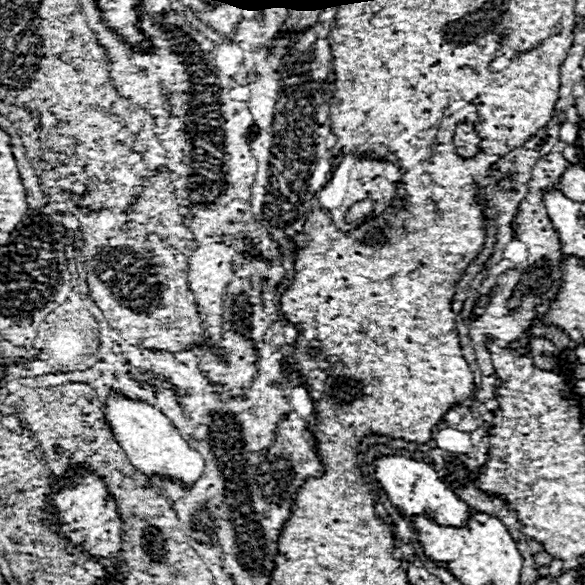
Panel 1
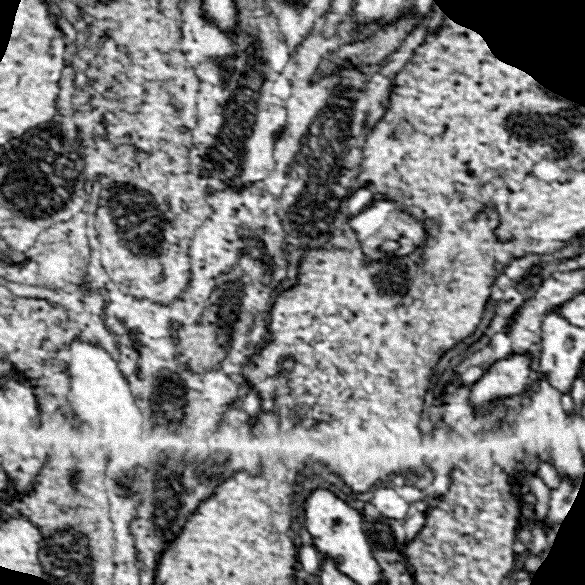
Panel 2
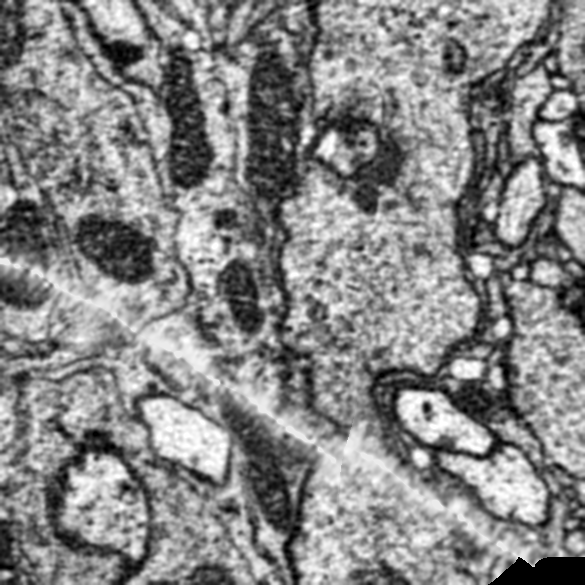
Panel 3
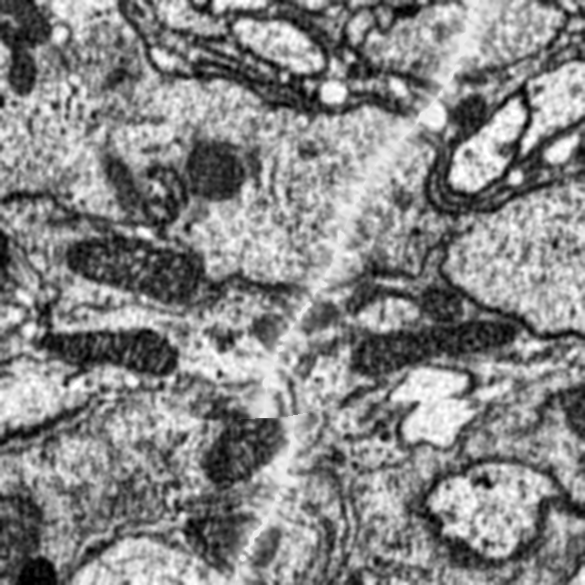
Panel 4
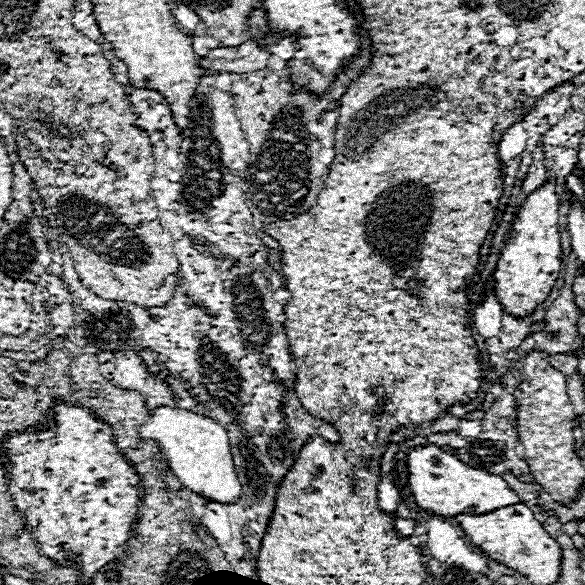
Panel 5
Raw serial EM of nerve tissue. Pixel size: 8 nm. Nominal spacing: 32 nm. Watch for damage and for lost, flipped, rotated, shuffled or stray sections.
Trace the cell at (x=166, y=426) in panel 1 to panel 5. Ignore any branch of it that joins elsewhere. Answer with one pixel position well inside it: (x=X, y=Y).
(x=197, y=449)

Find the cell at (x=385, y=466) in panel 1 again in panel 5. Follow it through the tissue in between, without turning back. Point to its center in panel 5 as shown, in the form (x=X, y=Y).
(x=449, y=488)

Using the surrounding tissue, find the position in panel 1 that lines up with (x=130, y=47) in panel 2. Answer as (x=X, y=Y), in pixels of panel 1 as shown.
(x=66, y=117)

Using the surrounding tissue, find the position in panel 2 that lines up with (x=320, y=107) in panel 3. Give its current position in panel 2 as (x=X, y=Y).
(x=360, y=179)

